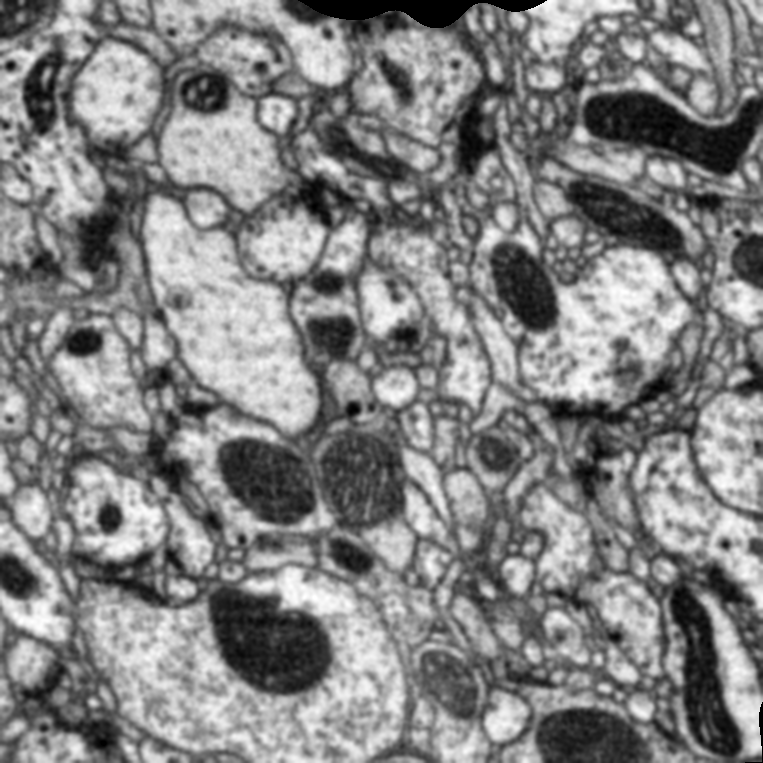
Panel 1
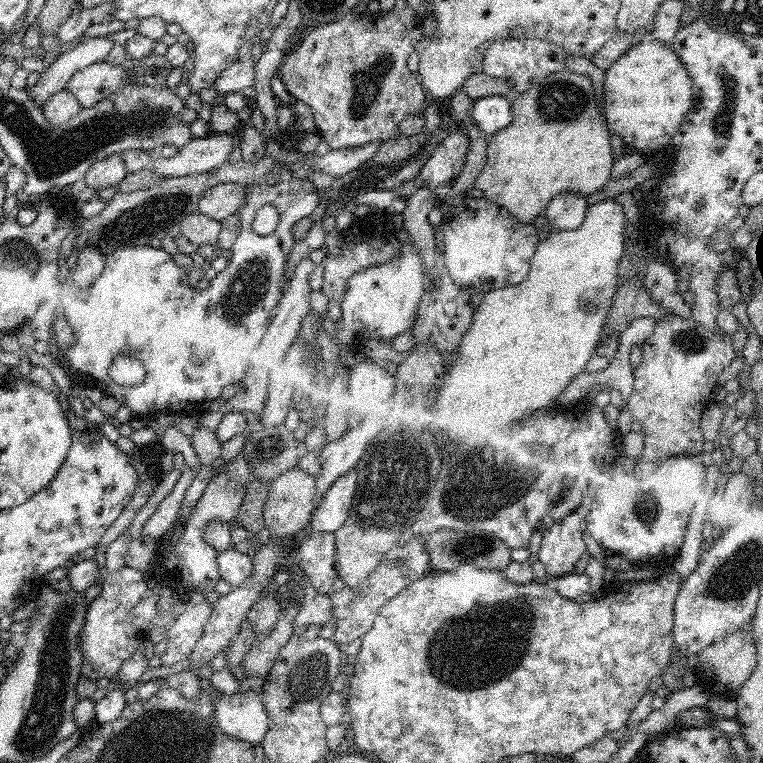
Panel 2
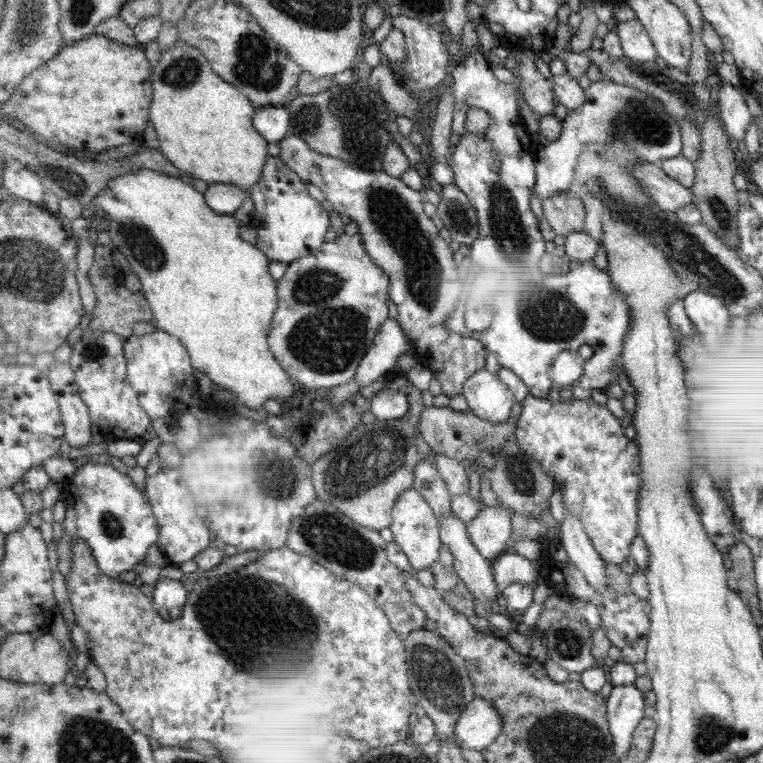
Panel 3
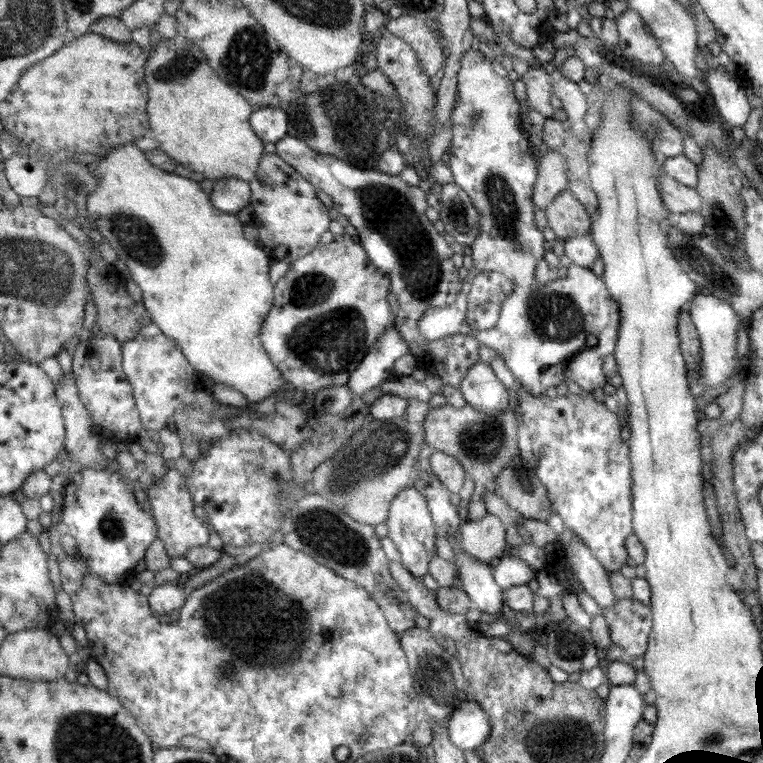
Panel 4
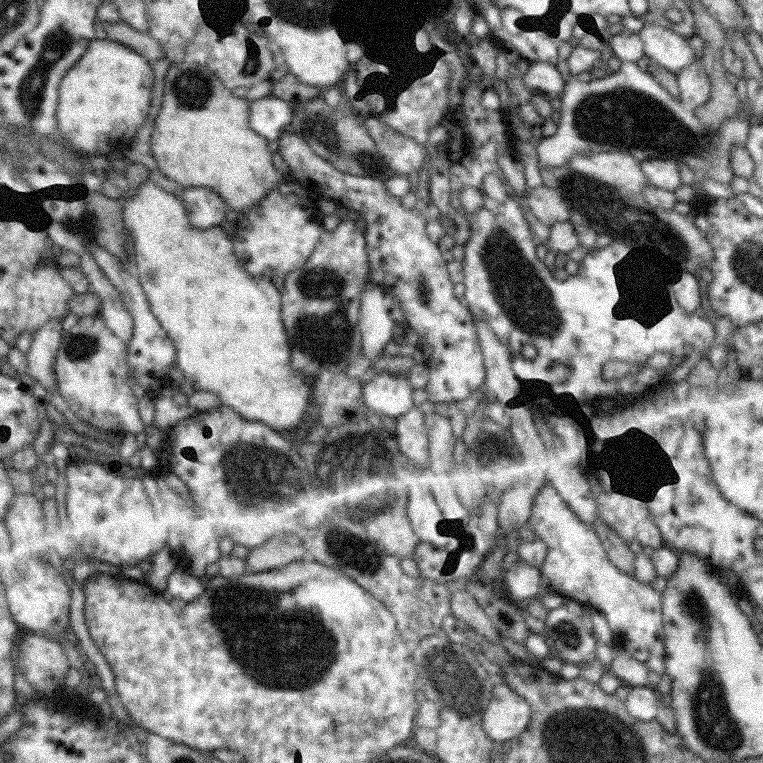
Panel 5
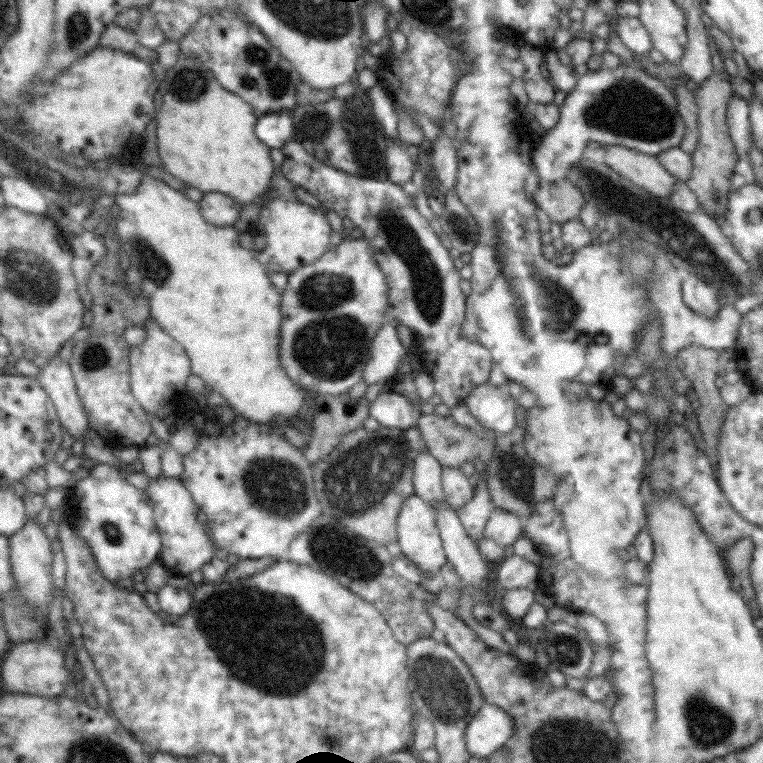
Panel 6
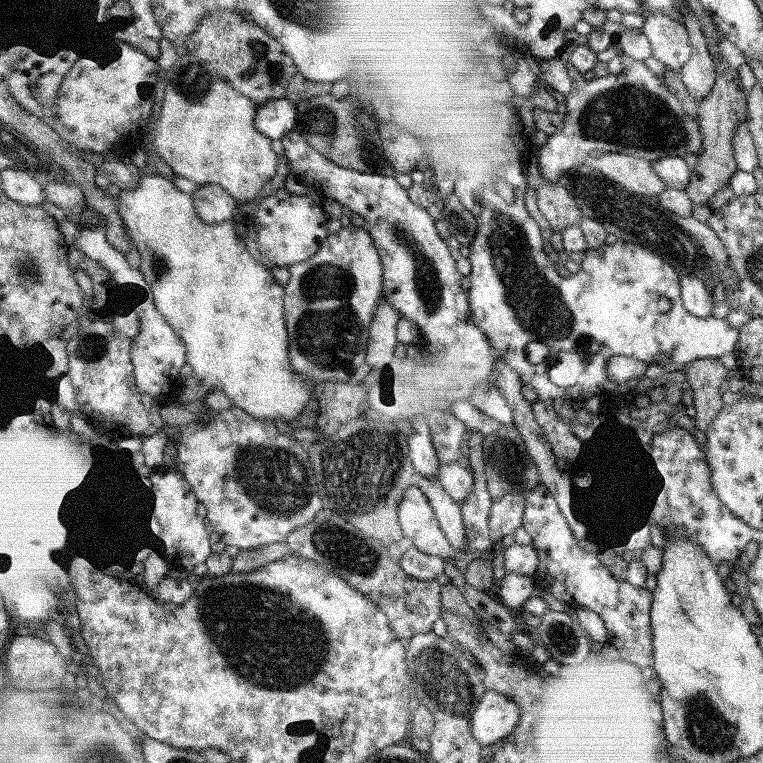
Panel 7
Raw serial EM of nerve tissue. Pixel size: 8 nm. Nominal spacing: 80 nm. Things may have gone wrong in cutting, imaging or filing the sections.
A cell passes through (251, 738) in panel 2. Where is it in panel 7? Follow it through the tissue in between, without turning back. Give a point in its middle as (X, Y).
(495, 717)

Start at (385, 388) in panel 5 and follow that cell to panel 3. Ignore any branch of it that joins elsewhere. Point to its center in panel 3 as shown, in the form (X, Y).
(391, 405)

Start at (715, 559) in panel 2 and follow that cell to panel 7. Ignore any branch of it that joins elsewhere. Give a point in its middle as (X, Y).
(28, 598)

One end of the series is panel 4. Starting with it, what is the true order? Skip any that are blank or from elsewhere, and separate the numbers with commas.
4, 3, 6, 7, 5, 1, 2

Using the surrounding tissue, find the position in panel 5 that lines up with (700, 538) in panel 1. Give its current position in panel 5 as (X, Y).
(707, 537)

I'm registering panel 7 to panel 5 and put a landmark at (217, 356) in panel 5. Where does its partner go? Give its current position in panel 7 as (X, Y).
(224, 355)

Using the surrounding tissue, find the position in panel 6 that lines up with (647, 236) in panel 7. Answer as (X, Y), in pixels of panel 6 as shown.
(645, 227)

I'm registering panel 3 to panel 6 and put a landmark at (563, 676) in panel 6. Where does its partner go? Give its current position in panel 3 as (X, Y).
(561, 667)

